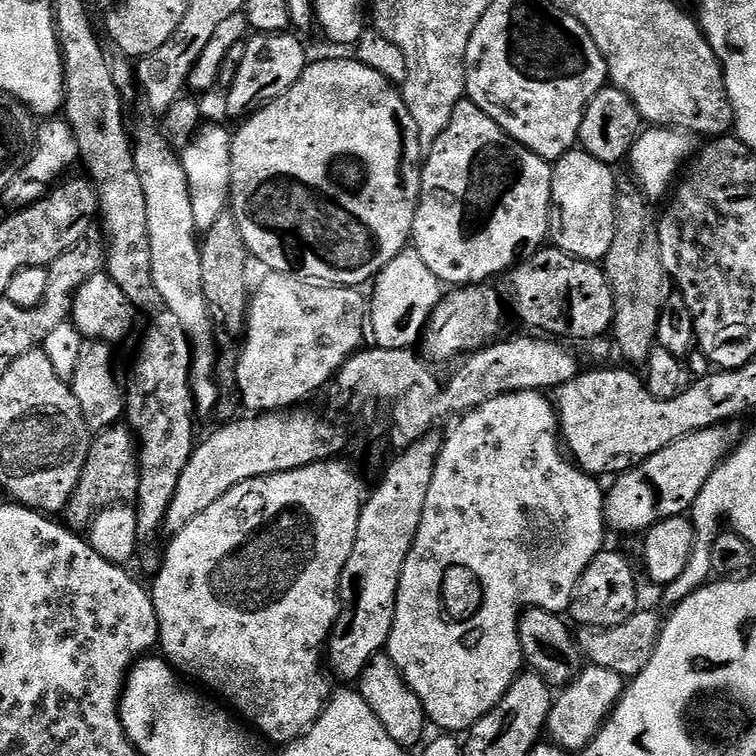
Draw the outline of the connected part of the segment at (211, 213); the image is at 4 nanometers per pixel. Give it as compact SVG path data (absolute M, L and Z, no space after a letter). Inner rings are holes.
M207 124L197 131L191 144L182 152L182 163L190 186L190 206L194 208L194 222L200 230L214 226L214 222L218 222L218 218L225 215L232 191L232 132L220 124Z

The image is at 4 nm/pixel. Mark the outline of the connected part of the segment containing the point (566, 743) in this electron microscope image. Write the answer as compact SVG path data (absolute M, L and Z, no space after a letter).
M588 664L581 667L569 684L559 689L552 701L546 736L553 744L564 749L565 753L583 753L600 732L600 727L608 721L616 704L623 696L626 687L625 677L603 666Z

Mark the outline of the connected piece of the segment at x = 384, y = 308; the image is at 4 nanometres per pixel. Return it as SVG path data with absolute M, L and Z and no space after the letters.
M411 246L405 248L376 275L371 288L372 300L370 296L370 303L366 308L367 339L382 350L411 349L419 345L424 327L442 295L440 280L434 270L430 270L426 262L422 262L422 254L418 254Z

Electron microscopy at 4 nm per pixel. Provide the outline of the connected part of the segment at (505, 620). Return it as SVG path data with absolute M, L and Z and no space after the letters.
M543 391L511 392L502 394L493 400L487 400L482 406L464 413L455 421L456 429L444 436L444 445L436 459L434 478L430 481L430 490L426 493L426 506L422 506L422 522L414 538L414 546L402 566L400 585L396 595L394 626L386 645L386 655L398 666L402 678L422 702L429 721L437 724L440 730L448 734L464 734L510 690L510 686L521 675L525 667L522 646L519 644L519 618L527 608L541 608L551 613L564 614L572 607L572 595L582 578L582 574L594 562L599 552L605 551L604 532L604 497L605 489L600 489L601 481L577 468L566 455L562 447L562 437L558 431L558 421L553 401Z

